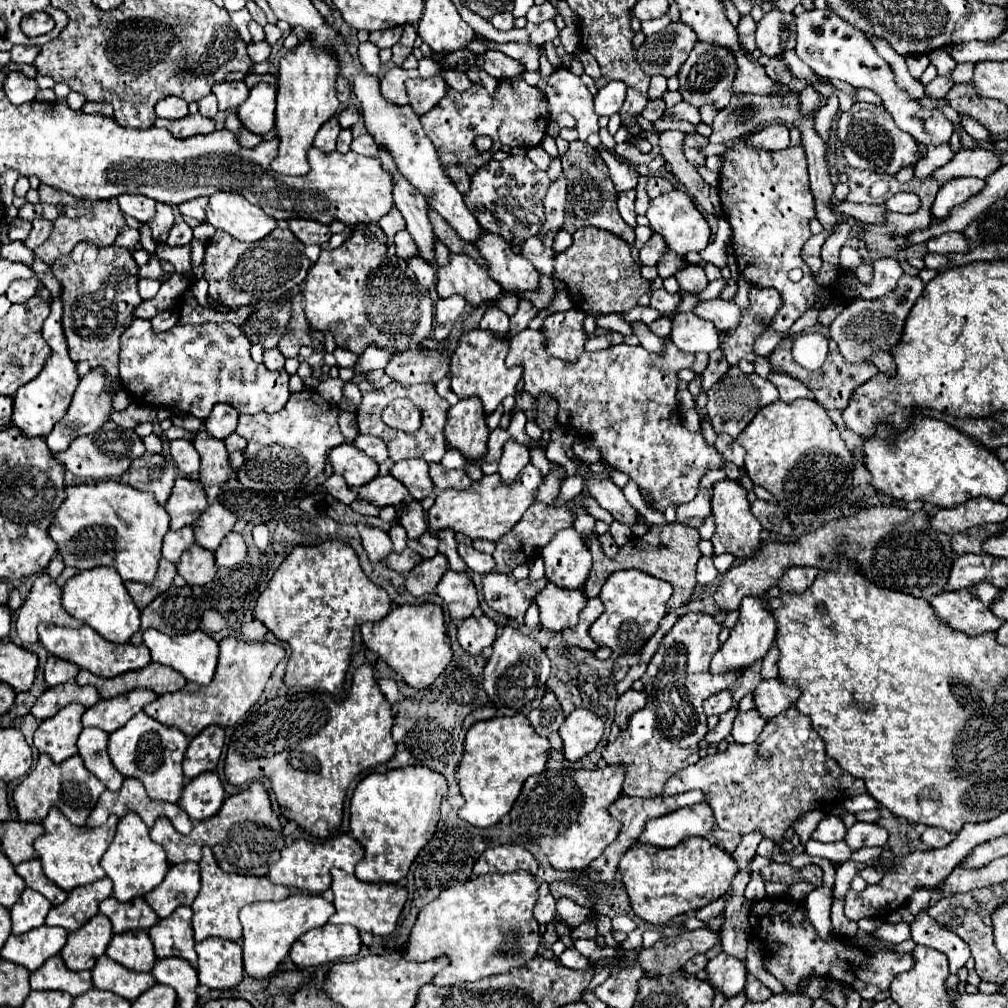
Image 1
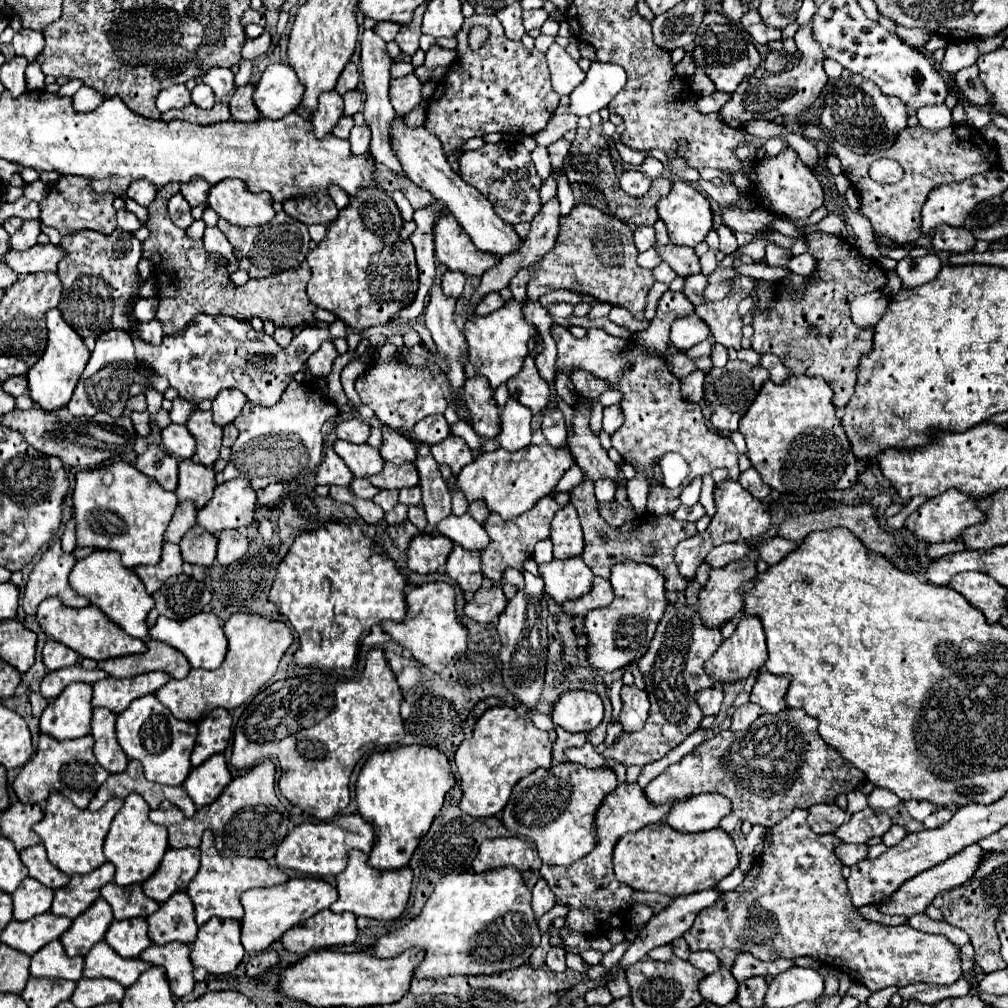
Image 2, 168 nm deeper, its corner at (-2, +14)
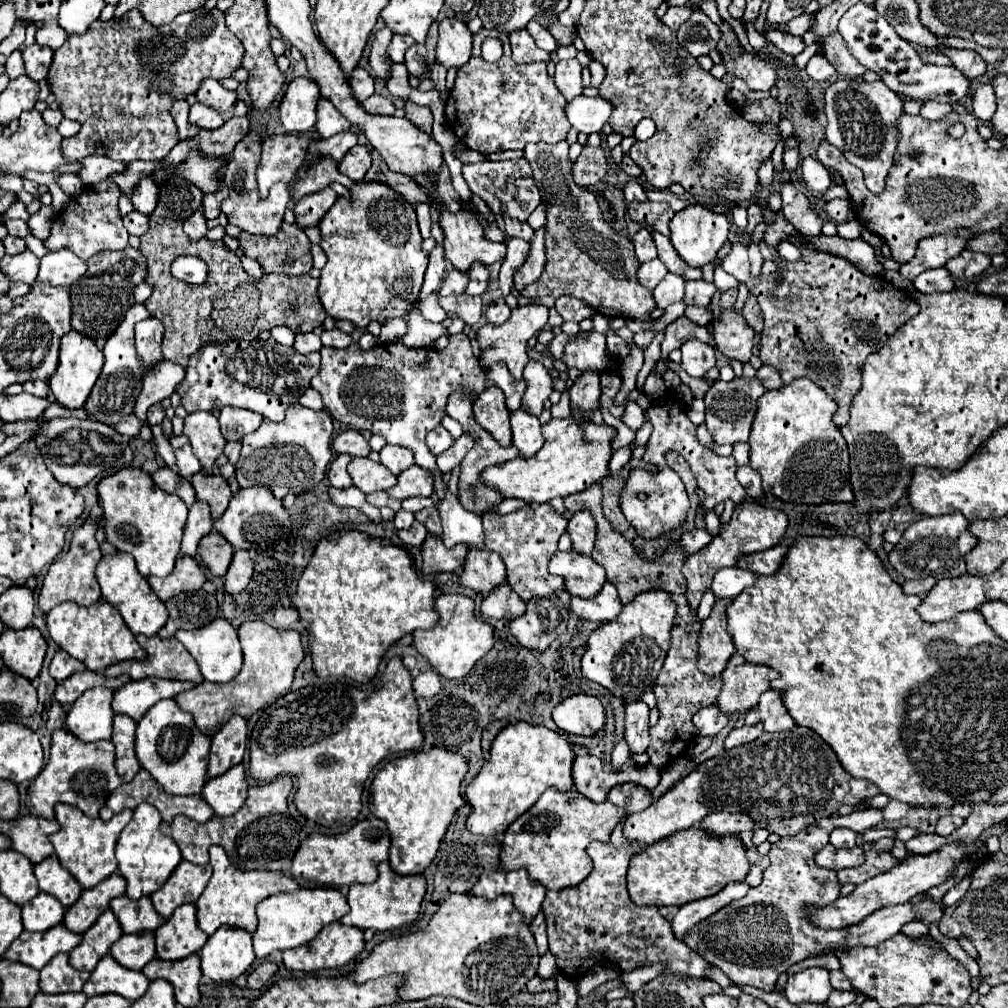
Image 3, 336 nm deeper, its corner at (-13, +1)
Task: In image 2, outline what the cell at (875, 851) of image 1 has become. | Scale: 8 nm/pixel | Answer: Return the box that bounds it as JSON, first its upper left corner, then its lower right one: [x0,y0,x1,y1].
[683,808,961,992]

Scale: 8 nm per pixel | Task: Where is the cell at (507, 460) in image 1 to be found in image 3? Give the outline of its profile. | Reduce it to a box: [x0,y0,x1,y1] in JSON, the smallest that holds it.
[510,409,544,459]

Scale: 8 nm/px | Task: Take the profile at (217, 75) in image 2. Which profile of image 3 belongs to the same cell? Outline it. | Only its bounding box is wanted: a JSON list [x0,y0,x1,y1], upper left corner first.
[196,79,238,113]

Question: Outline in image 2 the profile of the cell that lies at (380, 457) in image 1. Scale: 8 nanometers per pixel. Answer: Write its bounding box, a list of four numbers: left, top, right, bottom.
[335,418,369,444]

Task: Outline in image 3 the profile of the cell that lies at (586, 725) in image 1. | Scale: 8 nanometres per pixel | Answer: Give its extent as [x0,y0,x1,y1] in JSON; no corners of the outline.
[552,695,604,737]

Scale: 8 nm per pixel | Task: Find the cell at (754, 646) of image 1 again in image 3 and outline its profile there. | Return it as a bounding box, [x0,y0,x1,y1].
[718,663,778,715]

